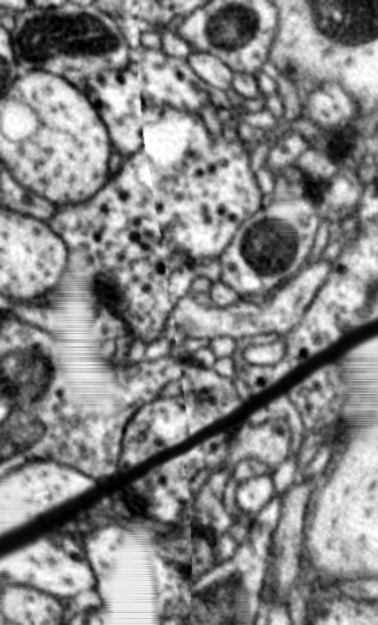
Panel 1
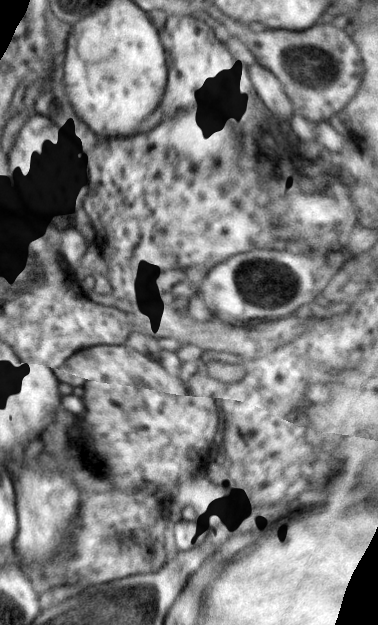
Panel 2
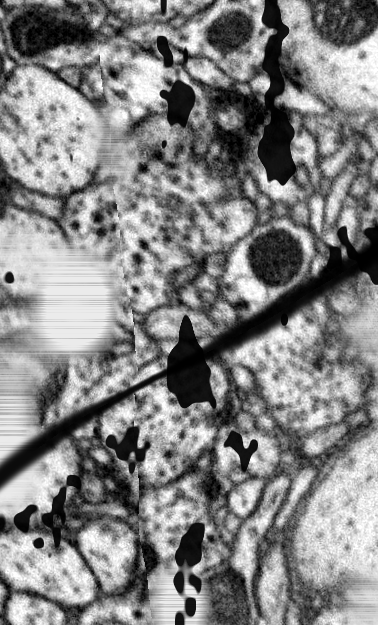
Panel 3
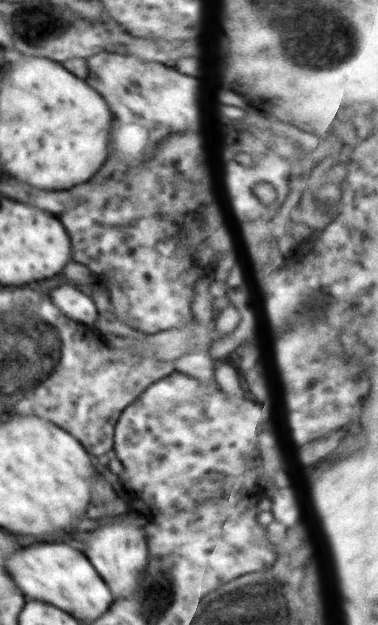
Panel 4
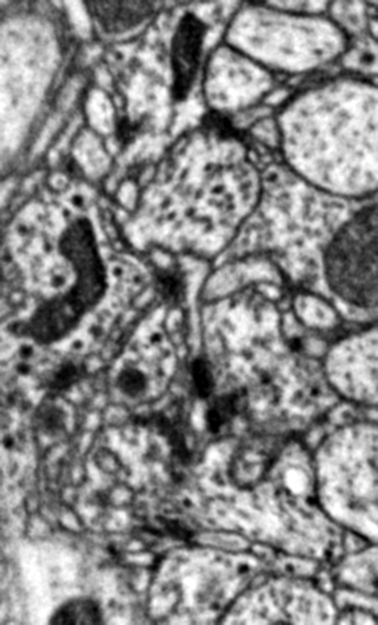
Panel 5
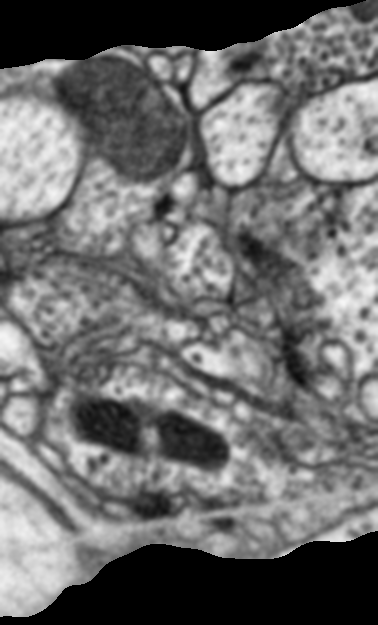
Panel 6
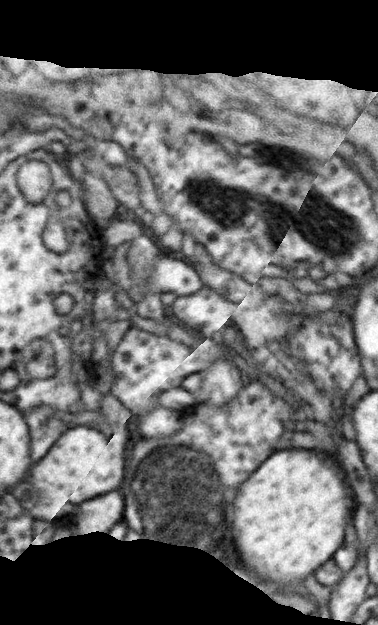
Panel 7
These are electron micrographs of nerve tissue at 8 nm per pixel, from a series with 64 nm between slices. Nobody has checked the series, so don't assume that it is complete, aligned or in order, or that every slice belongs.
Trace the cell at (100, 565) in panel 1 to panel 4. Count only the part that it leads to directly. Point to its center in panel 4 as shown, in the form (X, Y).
(119, 554)

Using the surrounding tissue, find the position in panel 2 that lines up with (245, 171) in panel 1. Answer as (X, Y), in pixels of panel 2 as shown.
(269, 207)

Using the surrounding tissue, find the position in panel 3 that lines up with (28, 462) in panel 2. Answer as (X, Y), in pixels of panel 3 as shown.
(84, 524)

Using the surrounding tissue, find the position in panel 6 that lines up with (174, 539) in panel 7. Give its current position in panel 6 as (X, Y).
(126, 88)

